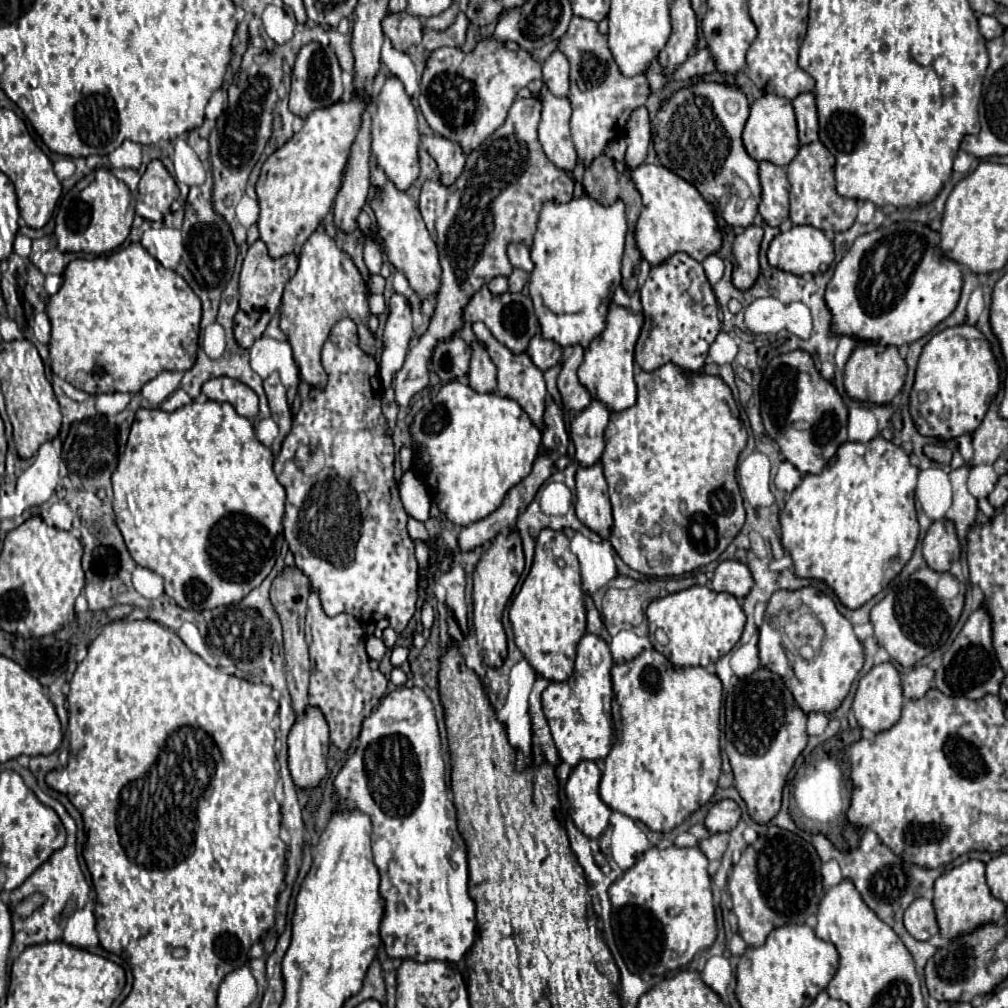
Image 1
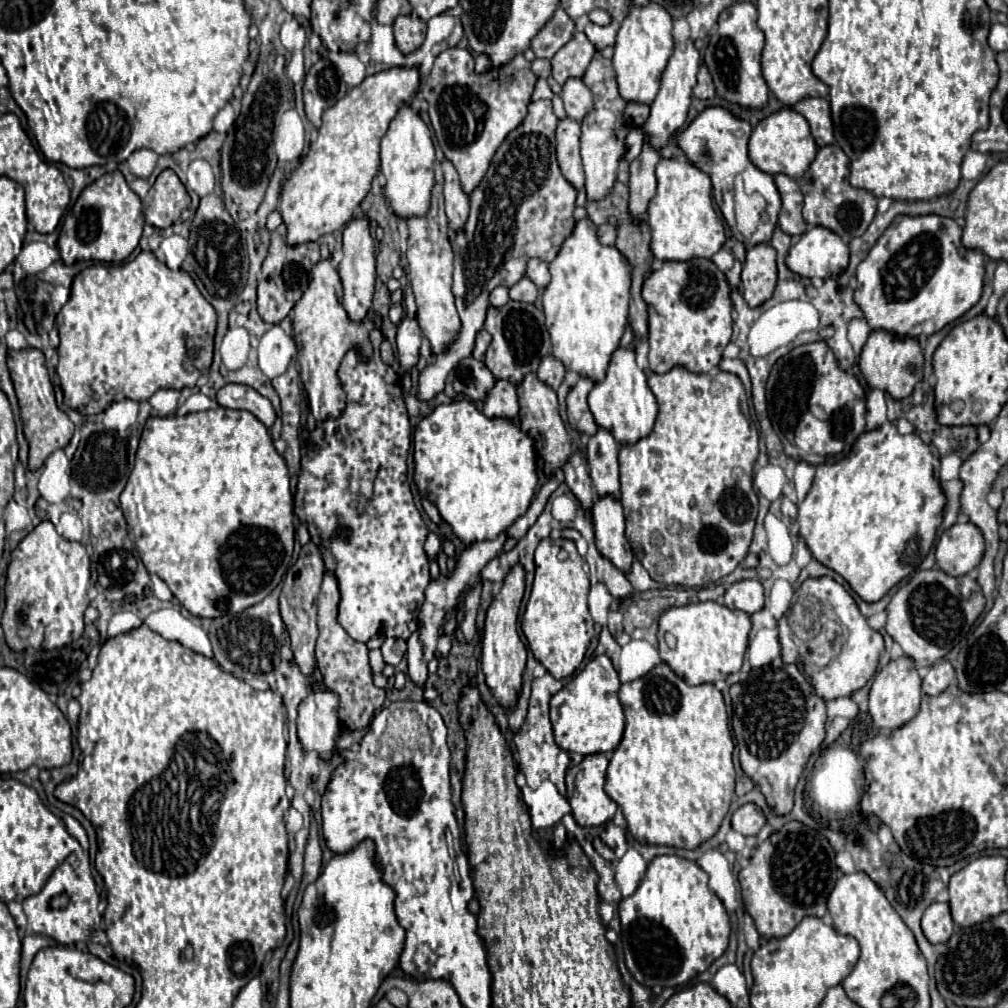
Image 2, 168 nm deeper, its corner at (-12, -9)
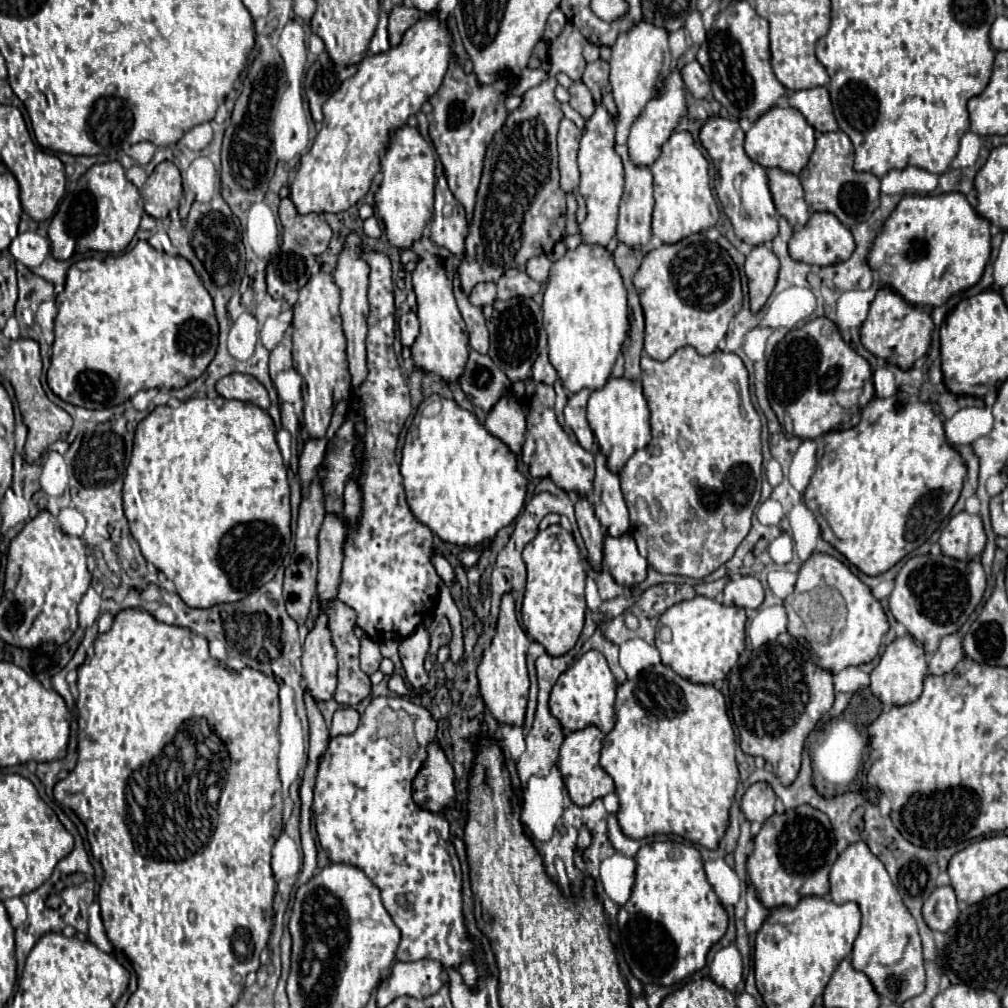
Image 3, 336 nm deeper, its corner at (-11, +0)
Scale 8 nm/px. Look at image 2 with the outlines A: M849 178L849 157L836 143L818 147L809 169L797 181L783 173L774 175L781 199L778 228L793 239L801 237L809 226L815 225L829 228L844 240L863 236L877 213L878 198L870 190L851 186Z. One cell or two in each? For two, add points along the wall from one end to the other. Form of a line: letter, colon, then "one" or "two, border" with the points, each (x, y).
A: two, border (797, 181), (803, 196), (801, 215), (809, 225)

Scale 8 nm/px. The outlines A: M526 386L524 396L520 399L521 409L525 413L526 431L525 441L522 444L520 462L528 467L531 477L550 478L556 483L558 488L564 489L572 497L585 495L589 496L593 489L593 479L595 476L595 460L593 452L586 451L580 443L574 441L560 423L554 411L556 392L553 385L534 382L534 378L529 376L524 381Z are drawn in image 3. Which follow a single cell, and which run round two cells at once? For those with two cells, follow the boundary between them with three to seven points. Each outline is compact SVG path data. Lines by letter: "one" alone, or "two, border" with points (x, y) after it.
A: one

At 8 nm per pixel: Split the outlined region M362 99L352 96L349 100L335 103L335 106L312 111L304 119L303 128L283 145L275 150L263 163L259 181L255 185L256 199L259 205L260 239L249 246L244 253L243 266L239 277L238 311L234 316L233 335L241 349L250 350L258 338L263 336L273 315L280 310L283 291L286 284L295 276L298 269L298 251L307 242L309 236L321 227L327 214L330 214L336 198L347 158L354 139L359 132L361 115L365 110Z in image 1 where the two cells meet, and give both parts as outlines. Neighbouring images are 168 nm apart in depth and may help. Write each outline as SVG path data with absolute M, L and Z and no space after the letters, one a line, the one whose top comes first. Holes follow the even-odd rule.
M352 96L347 101L335 103L335 106L312 111L304 119L303 128L298 133L294 133L283 147L276 149L275 153L272 153L263 163L259 181L255 185L260 209L257 227L260 240L267 246L268 255L272 259L280 259L284 255L298 252L309 236L321 227L324 217L330 214L340 189L350 148L360 129L361 115L365 106L362 99Z
M260 239L249 246L244 253L243 266L239 277L238 311L234 316L233 335L241 349L250 350L258 338L263 336L273 315L280 310L283 291L286 284L295 276L298 269L298 253L272 259L267 246Z

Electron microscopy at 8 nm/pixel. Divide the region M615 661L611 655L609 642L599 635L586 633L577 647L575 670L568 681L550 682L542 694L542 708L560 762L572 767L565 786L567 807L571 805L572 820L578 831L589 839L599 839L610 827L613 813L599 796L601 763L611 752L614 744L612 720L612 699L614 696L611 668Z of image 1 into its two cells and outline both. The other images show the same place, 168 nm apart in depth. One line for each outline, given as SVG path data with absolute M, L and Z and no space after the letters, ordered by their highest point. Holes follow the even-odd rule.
M586 633L577 647L575 670L568 681L550 682L542 694L542 708L560 762L577 767L583 761L601 764L614 744L612 699L614 696L611 668L615 661L609 642L599 635Z
M583 761L572 768L565 786L567 807L571 805L572 820L578 831L589 839L599 839L610 827L613 813L599 796L602 770L598 762Z

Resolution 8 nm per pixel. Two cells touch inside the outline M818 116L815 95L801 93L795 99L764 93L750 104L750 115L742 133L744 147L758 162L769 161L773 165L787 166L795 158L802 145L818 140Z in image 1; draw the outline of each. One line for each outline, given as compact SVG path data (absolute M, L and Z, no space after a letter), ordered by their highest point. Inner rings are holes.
M812 92L801 93L792 99L792 105L796 116L800 146L817 141L819 127L815 95Z
M764 93L750 104L750 115L742 133L744 147L758 162L769 161L773 165L787 166L800 149L798 127L792 100L775 93Z

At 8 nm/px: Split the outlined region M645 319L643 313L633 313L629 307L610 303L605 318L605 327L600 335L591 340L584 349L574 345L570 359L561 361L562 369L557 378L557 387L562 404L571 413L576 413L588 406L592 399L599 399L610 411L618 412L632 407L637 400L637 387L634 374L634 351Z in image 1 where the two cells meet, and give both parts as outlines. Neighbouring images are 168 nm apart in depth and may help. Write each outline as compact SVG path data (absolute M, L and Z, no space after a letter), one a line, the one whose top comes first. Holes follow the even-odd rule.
M612 302L608 307L603 331L584 350L584 359L578 370L579 381L587 387L592 399L599 399L612 412L624 411L637 400L634 351L644 321L642 312L633 313L629 307Z
M574 345L570 359L561 361L562 369L557 378L562 404L571 413L581 411L592 401L591 393L581 384L578 377L579 366L584 359L584 350L582 345Z

